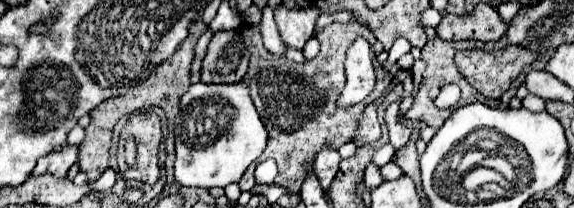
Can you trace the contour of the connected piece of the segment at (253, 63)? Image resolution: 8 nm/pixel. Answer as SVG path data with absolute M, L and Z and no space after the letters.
M350 20L346 24L334 22L324 28L316 38L320 40L320 54L306 64L296 64L292 60L284 60L284 56L274 56L262 46L262 34L258 24L242 24L240 26L240 36L246 42L246 48L250 50L250 68L244 76L244 84L250 88L252 102L268 130L268 146L262 152L260 160L266 158L276 158L278 160L278 170L280 170L280 180L276 184L286 186L290 192L300 192L302 178L304 178L304 162L310 158L316 158L318 150L324 144L330 144L334 148L352 142L354 132L358 128L358 118L362 116L362 110L380 98L384 90L390 86L392 76L386 72L376 58L372 58L374 68L376 68L376 88L374 92L360 104L348 110L338 110L336 108L336 98L344 88L344 60L350 44L356 38L366 38L370 44L376 42L372 30L356 20Z

